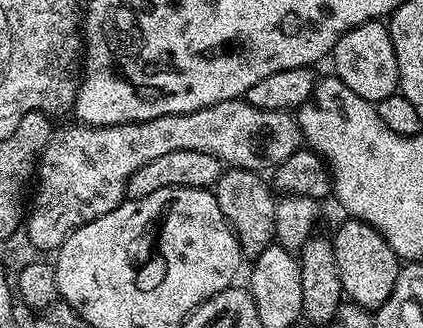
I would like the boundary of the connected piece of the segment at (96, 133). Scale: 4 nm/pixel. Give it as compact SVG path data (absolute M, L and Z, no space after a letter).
M243 98L213 104L197 112L157 116L153 120L130 122L120 126L74 125L63 126L52 133L49 144L43 149L43 155L37 163L35 203L32 206L30 203L29 213L25 218L25 232L39 252L58 251L73 230L89 224L89 220L97 220L97 216L105 216L105 212L113 212L113 208L117 208L125 201L129 179L141 168L145 168L145 164L153 164L153 160L169 152L182 150L205 152L237 170L271 172L282 162L289 160L289 156L293 156L293 152L297 152L304 145L303 133L299 130L299 120L294 113L253 108L253 104L249 104Z

